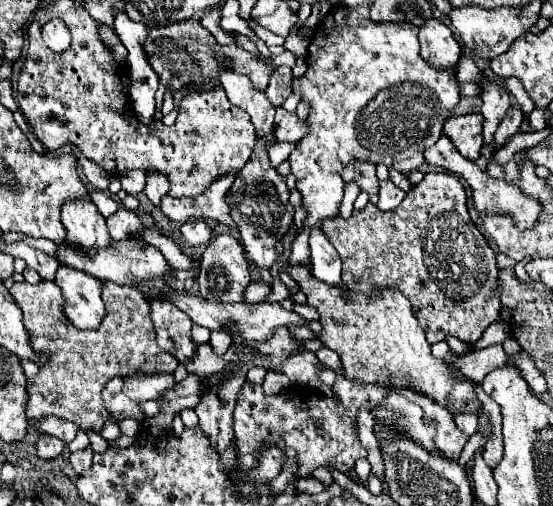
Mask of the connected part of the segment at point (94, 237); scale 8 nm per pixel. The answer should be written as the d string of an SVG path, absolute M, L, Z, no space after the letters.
M90 198L66 202L62 206L62 224L66 228L66 244L82 250L92 258L100 248L112 246L112 236L106 228L106 218L96 210Z

